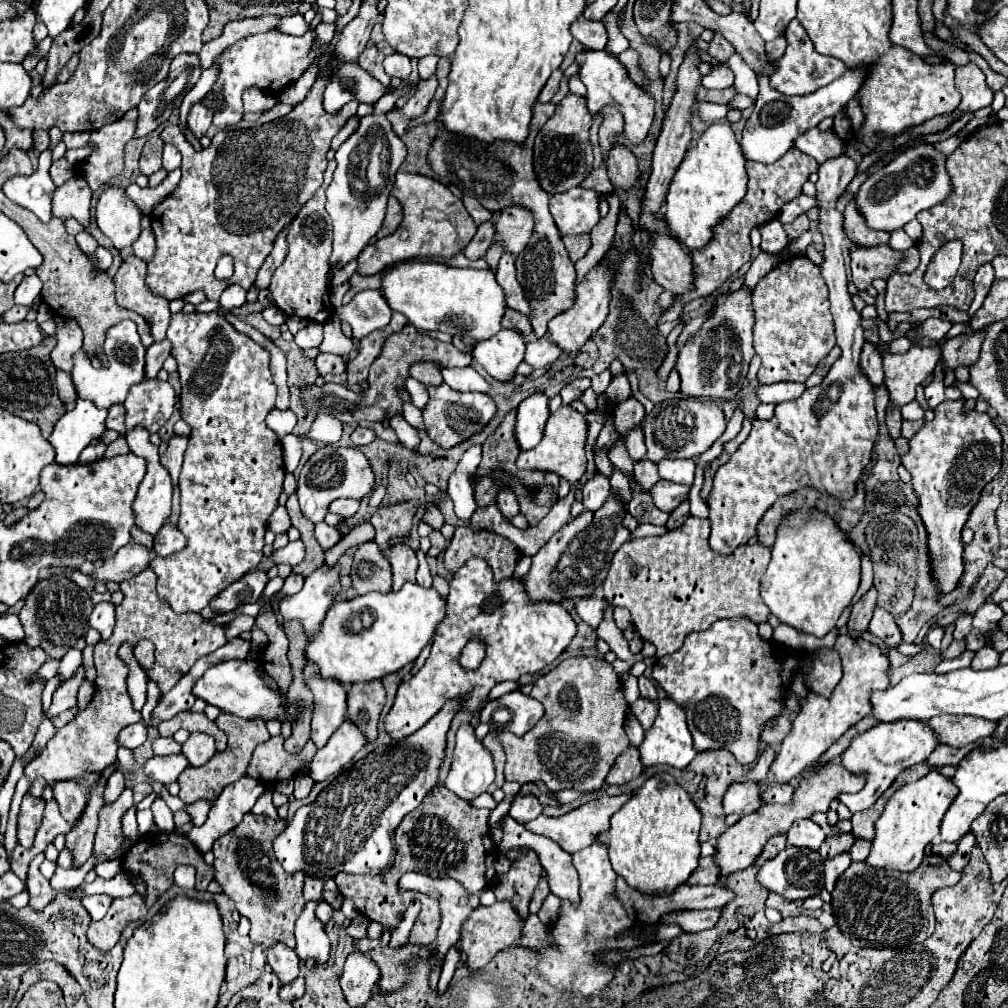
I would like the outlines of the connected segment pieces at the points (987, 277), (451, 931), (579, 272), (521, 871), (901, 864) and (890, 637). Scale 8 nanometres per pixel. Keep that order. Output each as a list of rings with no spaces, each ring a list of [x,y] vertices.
[[[990,264],[980,266],[980,270],[978,270],[976,276],[974,276],[974,290],[976,290],[976,296],[974,296],[974,302],[972,302],[970,310],[968,310],[970,316],[982,306],[982,300],[986,298],[986,294],[988,294],[988,290],[990,290],[992,282],[994,282],[994,268],[992,268]]]
[[[408,872],[400,878],[400,888],[402,890],[414,890],[414,892],[422,892],[422,894],[428,894],[430,898],[438,900],[440,904],[440,926],[438,926],[438,936],[434,940],[434,948],[432,948],[432,954],[436,956],[436,966],[434,970],[430,972],[430,978],[428,978],[428,986],[430,990],[436,990],[436,982],[438,982],[438,976],[440,976],[440,968],[442,968],[442,962],[444,962],[444,956],[446,952],[458,942],[458,936],[460,936],[460,926],[462,926],[462,920],[466,920],[470,916],[470,912],[474,908],[478,908],[478,898],[480,898],[480,892],[478,894],[468,894],[462,884],[458,884],[456,880],[450,880],[450,878],[436,878],[432,880],[430,876],[424,876],[424,874],[418,874],[418,872]]]
[[[610,192],[608,194],[608,214],[606,218],[602,218],[598,222],[598,226],[590,232],[590,238],[592,238],[592,248],[588,250],[588,254],[584,258],[580,258],[574,264],[576,266],[576,284],[586,276],[586,272],[590,270],[592,264],[598,264],[598,258],[604,256],[606,248],[610,246],[612,242],[612,236],[614,236],[614,228],[616,228],[616,218],[618,218],[618,206],[620,206],[620,198],[616,192]]]
[[[530,850],[524,858],[520,858],[518,862],[512,864],[508,874],[496,876],[496,884],[490,888],[494,890],[498,900],[510,900],[510,904],[514,904],[518,916],[522,916],[522,920],[526,920],[528,904],[540,882],[540,876],[542,876],[542,866],[540,866],[534,850]]]
[[[930,772],[924,778],[898,788],[892,794],[892,798],[886,802],[886,808],[876,822],[872,848],[864,862],[870,864],[872,868],[914,872],[924,858],[924,848],[940,832],[938,830],[940,822],[956,794],[958,794],[958,788],[954,786],[954,782],[944,778],[938,772]]]
[[[884,608],[874,610],[874,616],[870,620],[870,632],[876,638],[880,638],[888,648],[896,648],[902,642],[902,634],[900,634],[900,628],[896,626],[894,616]]]

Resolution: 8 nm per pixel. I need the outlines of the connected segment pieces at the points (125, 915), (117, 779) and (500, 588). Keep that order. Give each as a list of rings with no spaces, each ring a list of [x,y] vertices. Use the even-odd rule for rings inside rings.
[[[138,893],[120,898],[118,902],[112,903],[108,908],[108,914],[100,922],[92,922],[88,926],[86,938],[98,950],[112,950],[116,946],[122,930],[130,922],[142,920],[144,916],[146,916],[146,904],[142,902]]]
[[[114,772],[108,782],[106,782],[106,792],[104,792],[104,804],[112,804],[120,794],[124,792],[124,776],[120,772]]]
[[[470,558],[452,576],[446,602],[446,620],[438,624],[430,656],[408,682],[400,684],[394,706],[386,714],[384,726],[394,740],[414,734],[446,700],[466,696],[470,690],[472,710],[478,708],[498,682],[518,680],[522,674],[534,674],[554,662],[576,634],[576,622],[560,604],[530,602],[520,580],[494,582],[492,570],[482,558]],[[472,638],[484,640],[486,656],[476,670],[460,670],[460,650]]]

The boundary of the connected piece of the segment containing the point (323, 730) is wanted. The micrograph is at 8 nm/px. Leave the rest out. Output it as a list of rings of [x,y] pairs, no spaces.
[[[306,664],[304,678],[316,702],[312,716],[312,742],[322,748],[346,720],[346,690],[336,680],[322,680],[314,664]]]

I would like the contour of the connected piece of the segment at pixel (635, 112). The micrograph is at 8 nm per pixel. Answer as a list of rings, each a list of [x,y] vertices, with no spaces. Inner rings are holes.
[[[584,50],[584,52],[578,54],[576,62],[582,64],[582,68],[580,68],[580,80],[588,88],[586,104],[588,104],[590,116],[602,114],[604,106],[614,106],[624,116],[624,136],[634,146],[642,144],[642,140],[648,136],[650,124],[654,120],[654,98],[630,80],[630,76],[628,76],[626,68],[620,64],[620,60],[616,60],[614,56],[610,56],[604,50],[600,50],[600,52],[596,52],[596,50]]]

